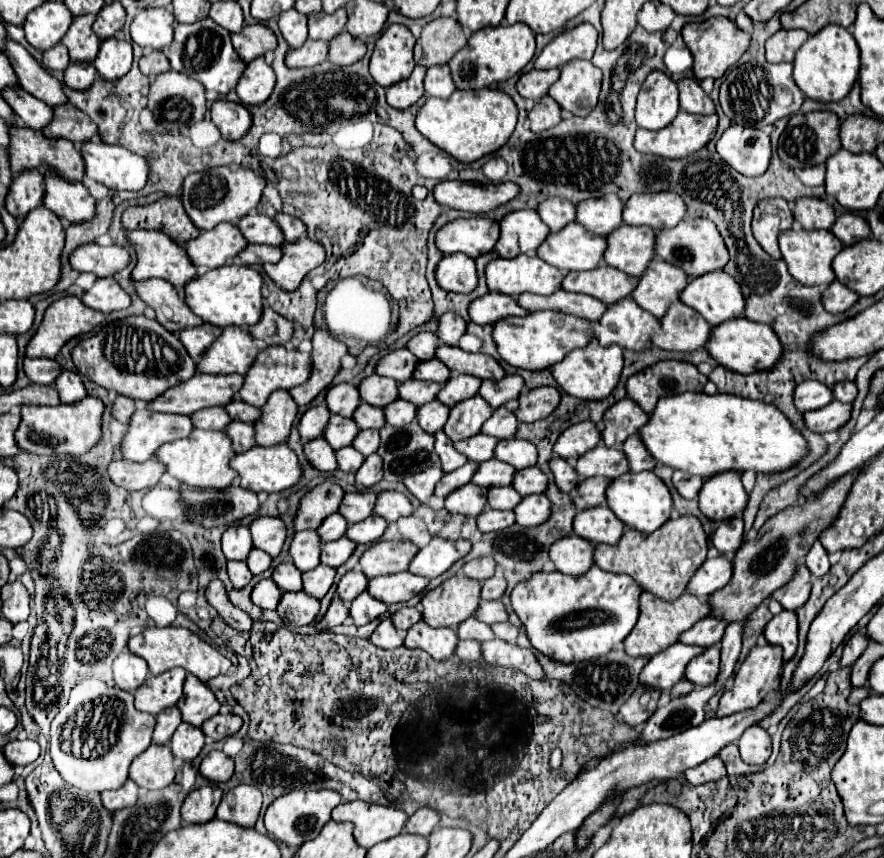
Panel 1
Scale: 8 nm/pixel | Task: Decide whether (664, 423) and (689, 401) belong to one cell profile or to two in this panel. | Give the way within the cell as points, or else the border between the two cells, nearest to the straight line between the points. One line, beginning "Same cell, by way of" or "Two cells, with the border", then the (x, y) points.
Same cell, by way of (679, 417)

